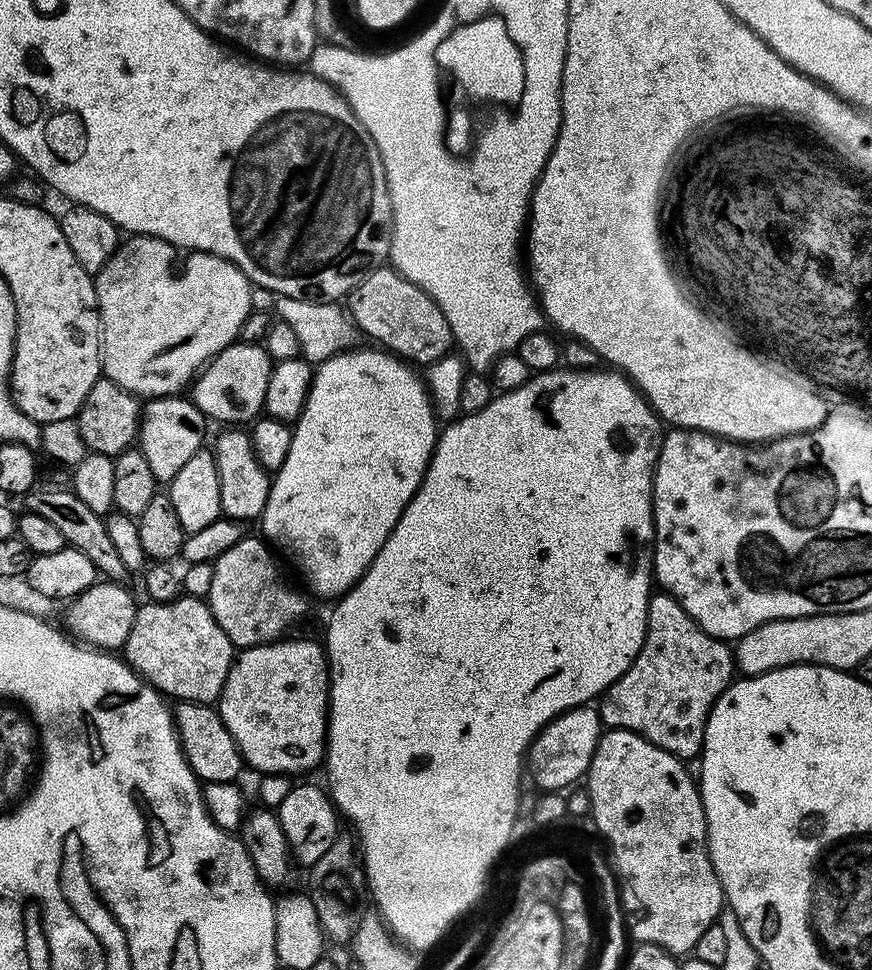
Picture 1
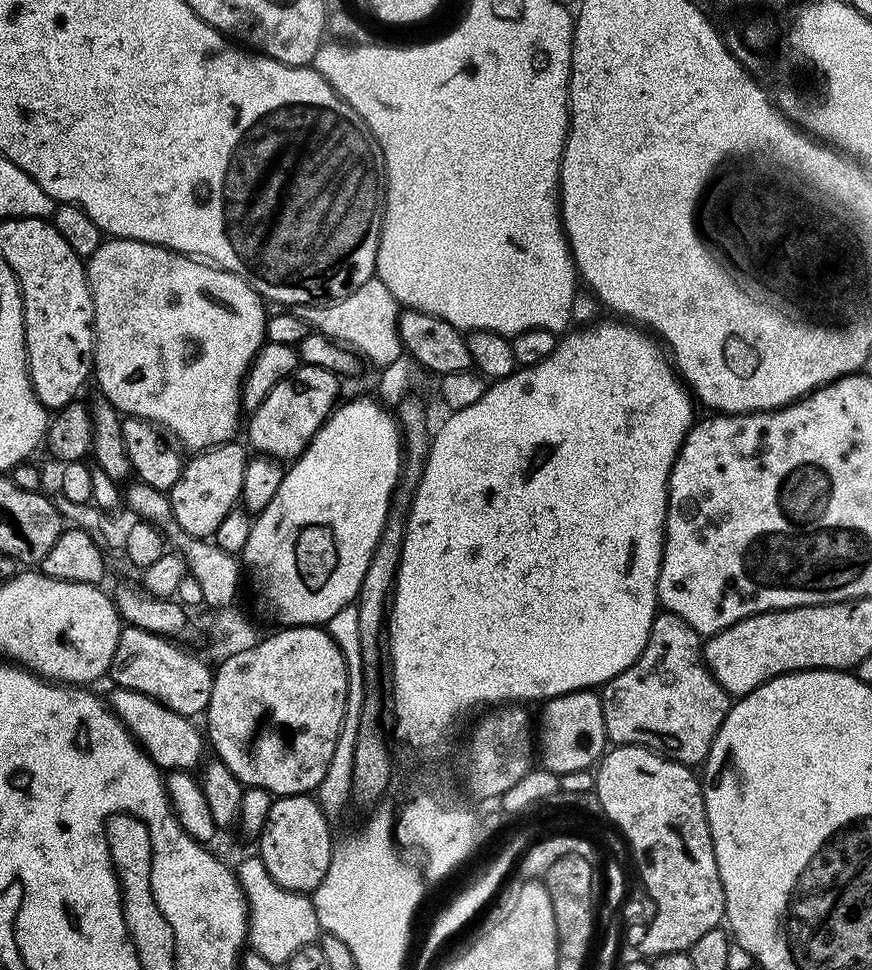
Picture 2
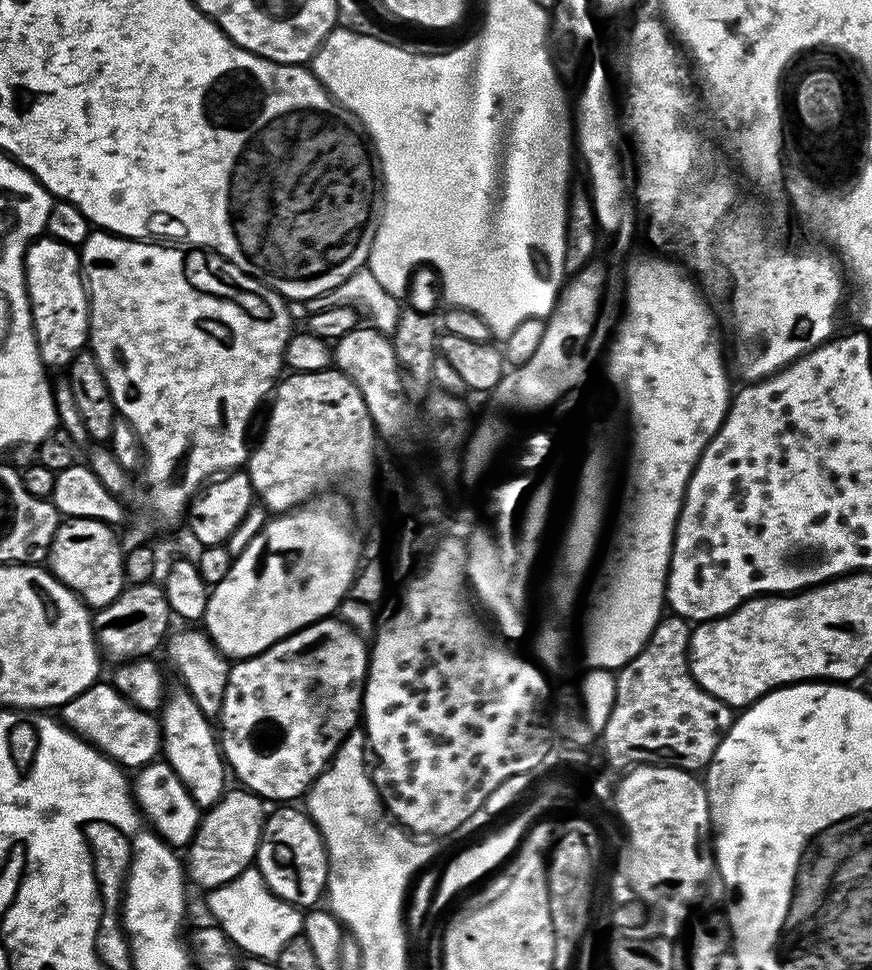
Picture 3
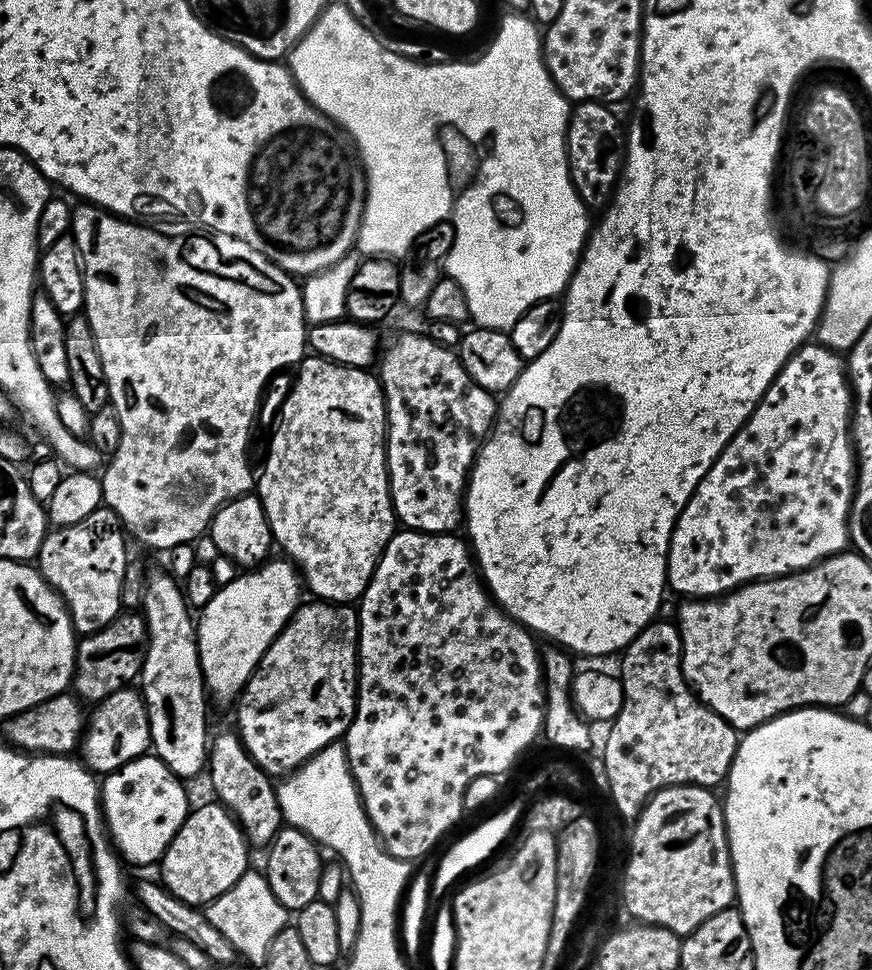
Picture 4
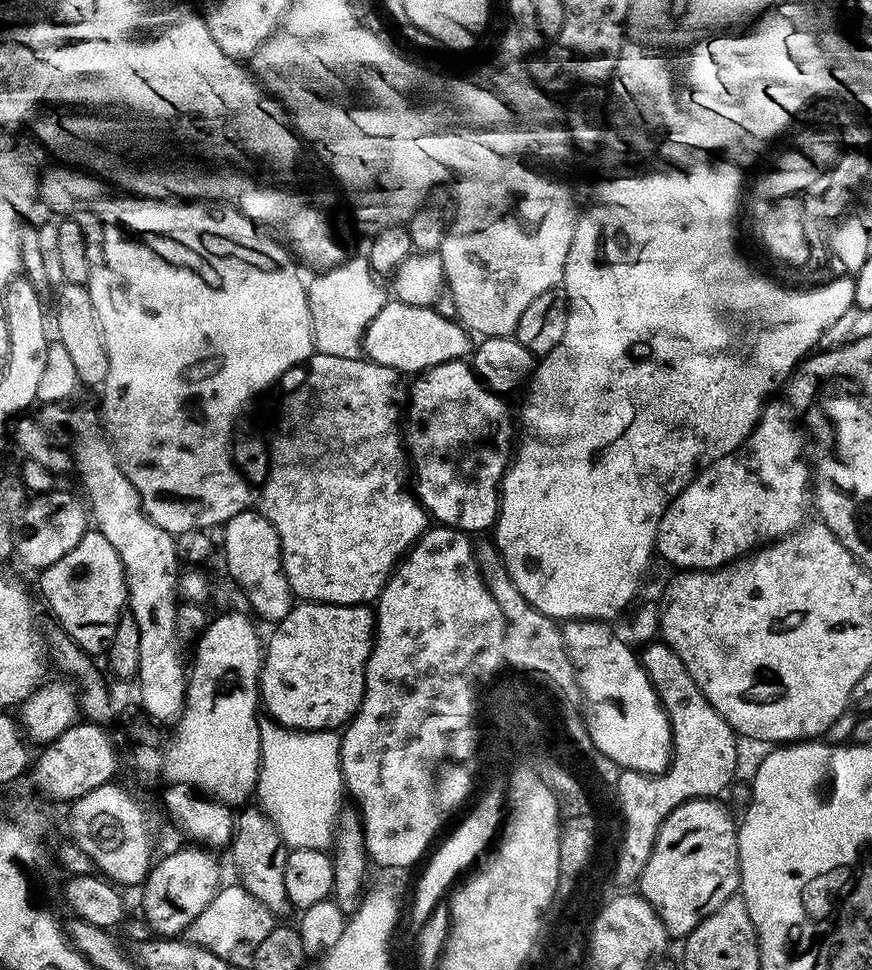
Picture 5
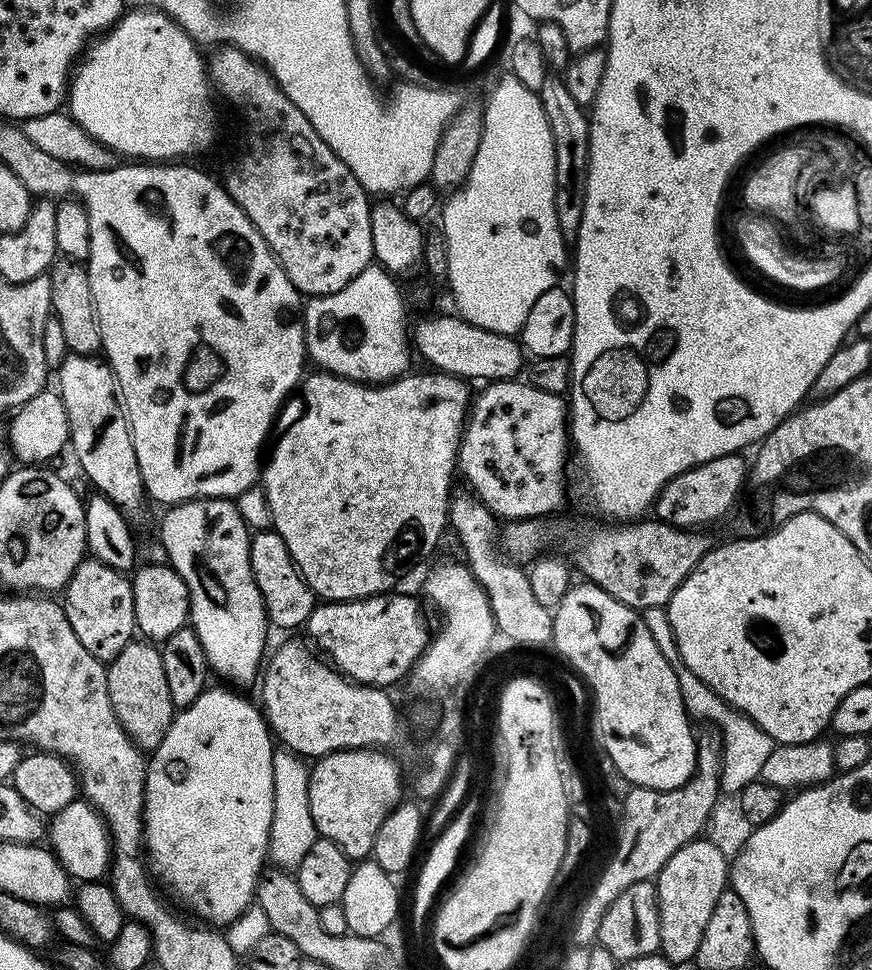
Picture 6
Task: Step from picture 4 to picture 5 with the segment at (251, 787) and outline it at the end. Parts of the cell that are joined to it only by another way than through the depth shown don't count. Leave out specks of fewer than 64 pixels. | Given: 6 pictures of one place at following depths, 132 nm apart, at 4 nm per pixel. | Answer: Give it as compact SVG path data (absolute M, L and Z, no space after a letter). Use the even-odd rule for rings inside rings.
M248 806L239 813L232 830L231 848L232 864L236 867L235 879L240 887L245 888L273 914L289 911L290 905L286 894L286 858L290 849L284 843L278 826L274 826L274 822L264 813L263 808Z

